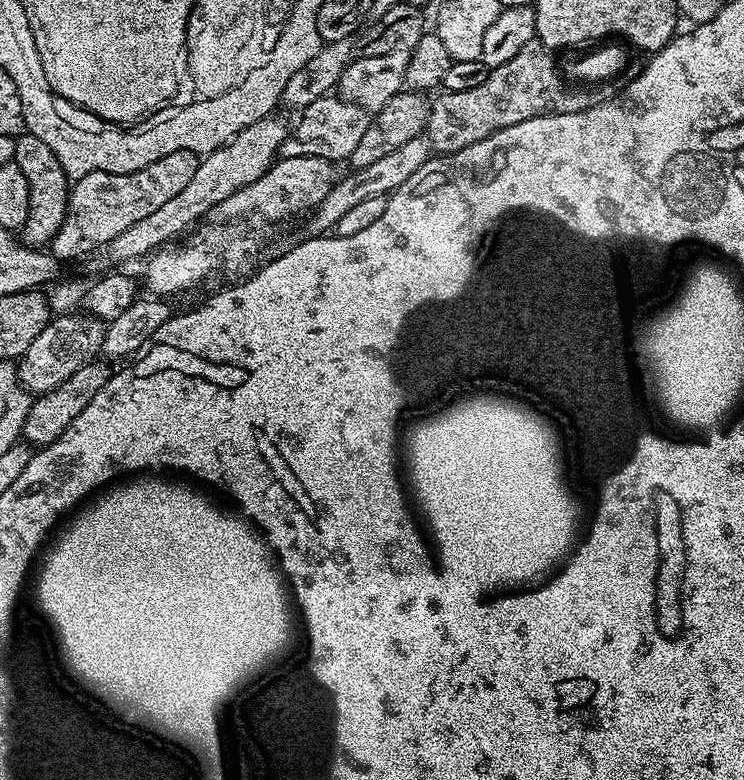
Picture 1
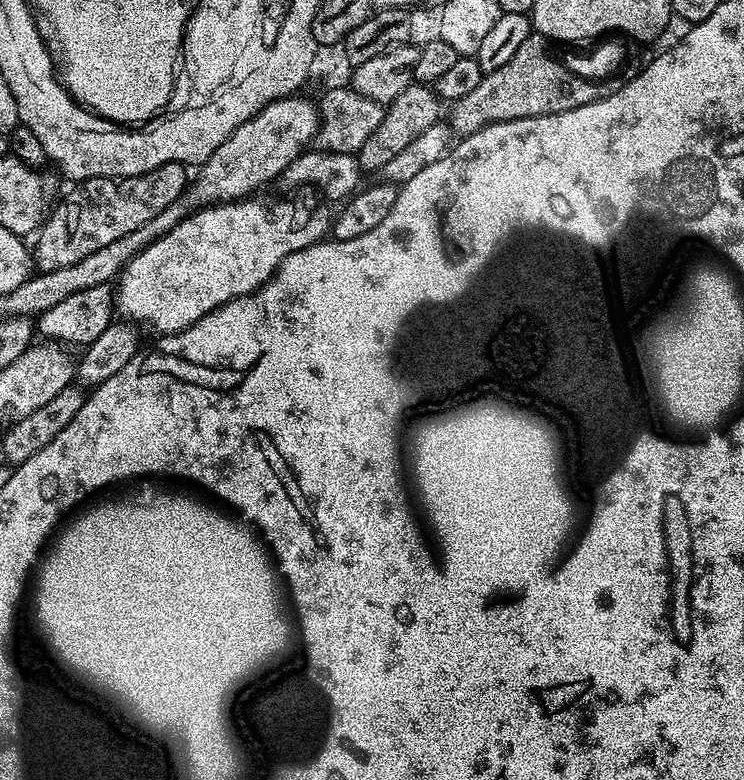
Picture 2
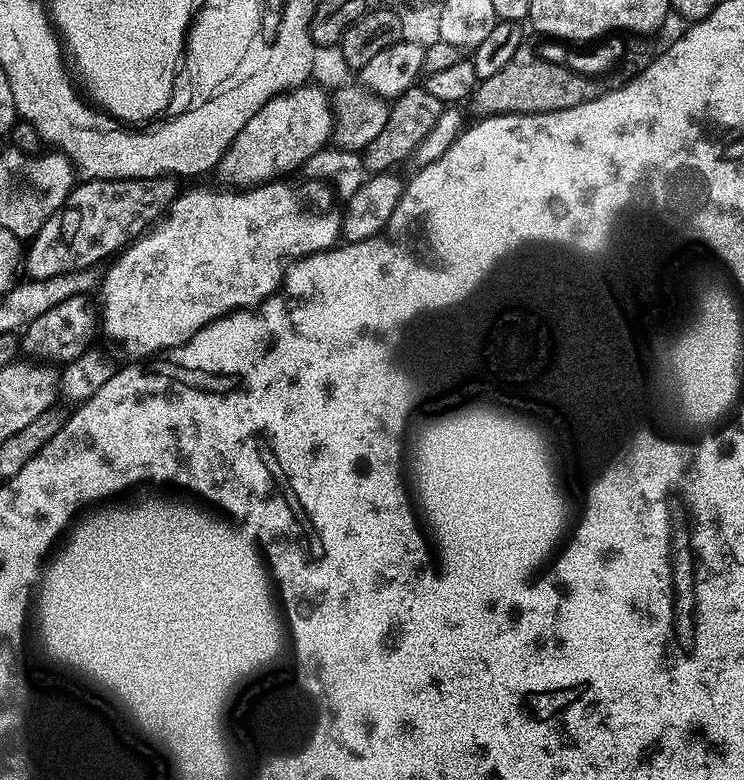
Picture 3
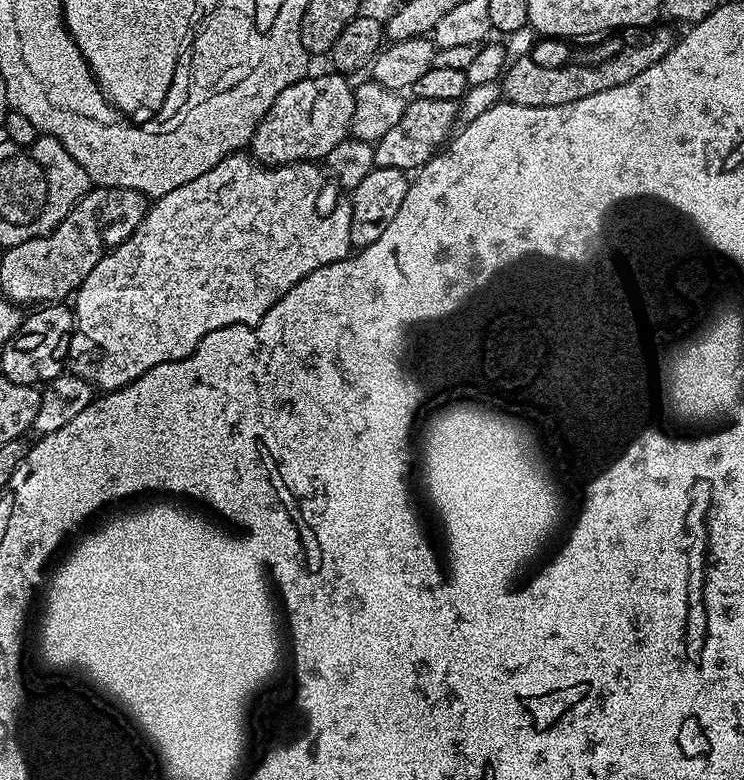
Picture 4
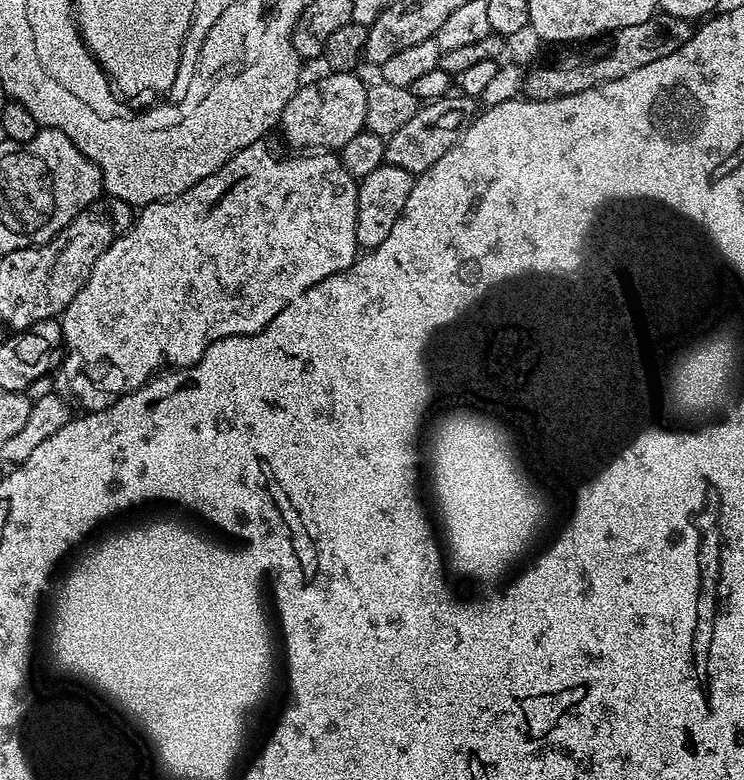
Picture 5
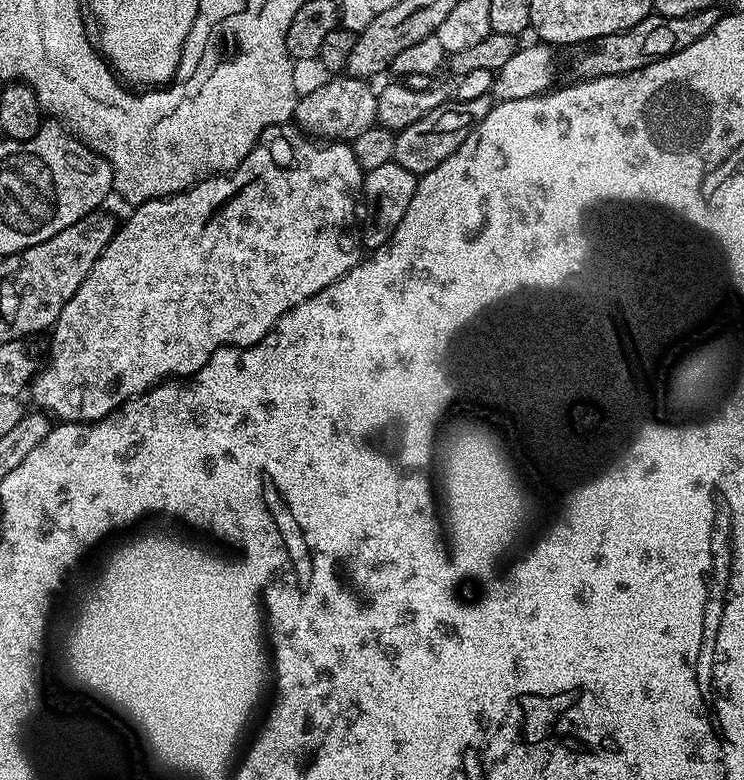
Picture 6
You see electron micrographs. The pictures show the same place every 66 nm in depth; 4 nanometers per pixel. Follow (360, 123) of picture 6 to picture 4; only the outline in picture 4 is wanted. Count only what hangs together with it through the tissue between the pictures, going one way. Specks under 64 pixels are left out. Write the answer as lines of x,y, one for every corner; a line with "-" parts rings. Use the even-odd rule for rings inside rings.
309,74
304,79
288,84
282,94
274,100
274,106
262,118
252,136
250,152
255,159
265,166
282,164
299,164
301,162
320,162
328,157
330,150
338,146
338,142
349,139
354,118
356,94
353,85
348,85
349,77
344,74
332,76
316,76

